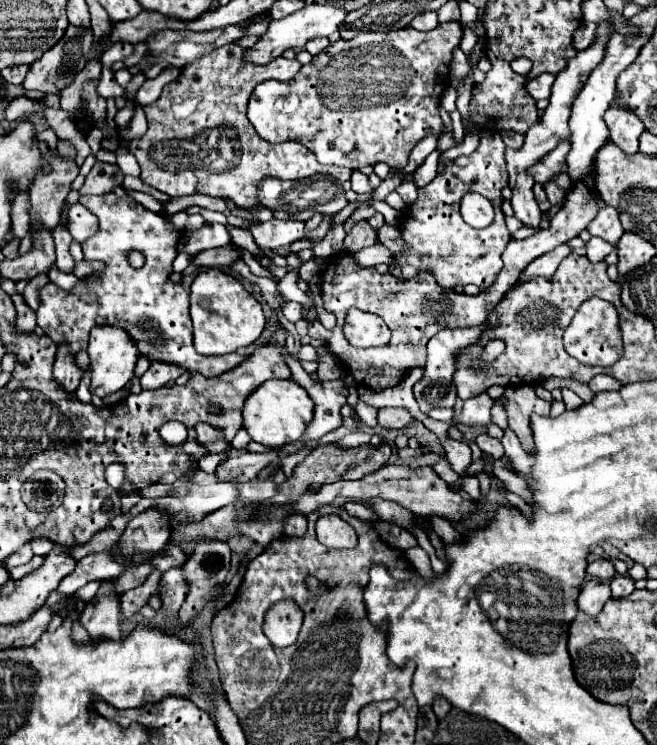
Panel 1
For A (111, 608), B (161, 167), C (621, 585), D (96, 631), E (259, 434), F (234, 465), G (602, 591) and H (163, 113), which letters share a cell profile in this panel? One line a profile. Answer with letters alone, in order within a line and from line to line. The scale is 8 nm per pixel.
A D
B H
C
E
F
G

